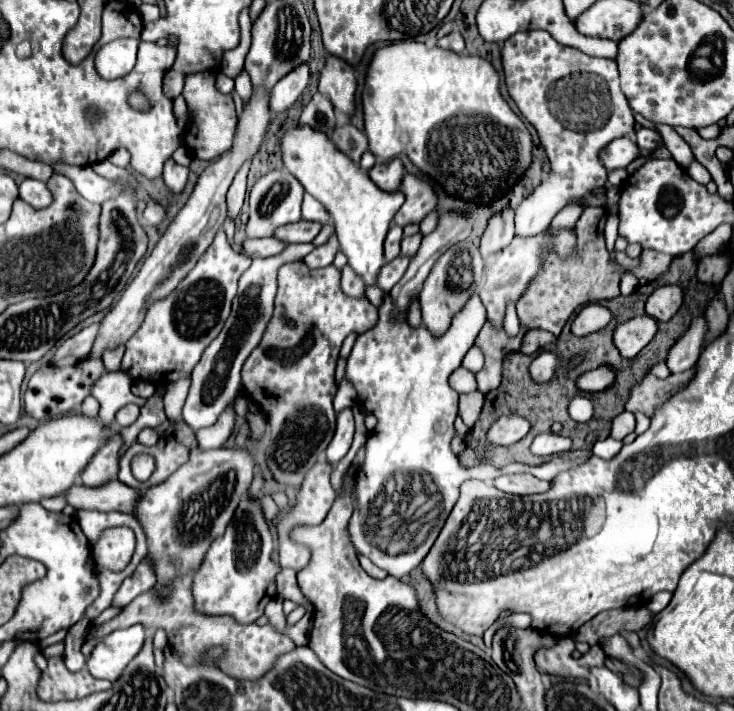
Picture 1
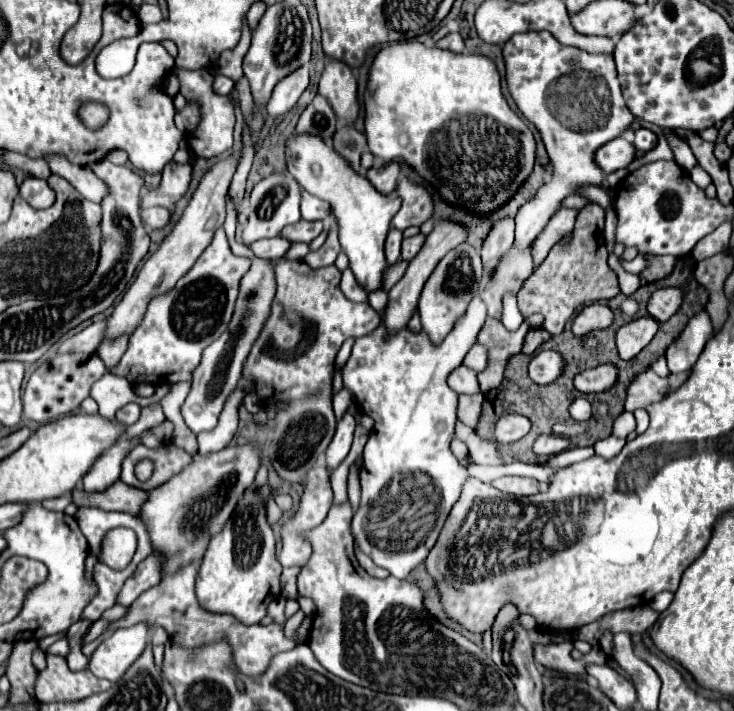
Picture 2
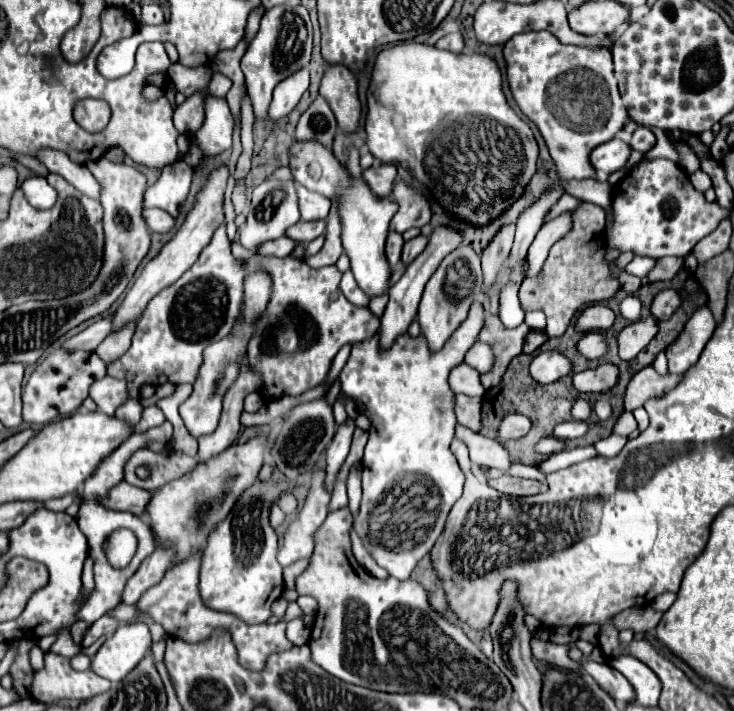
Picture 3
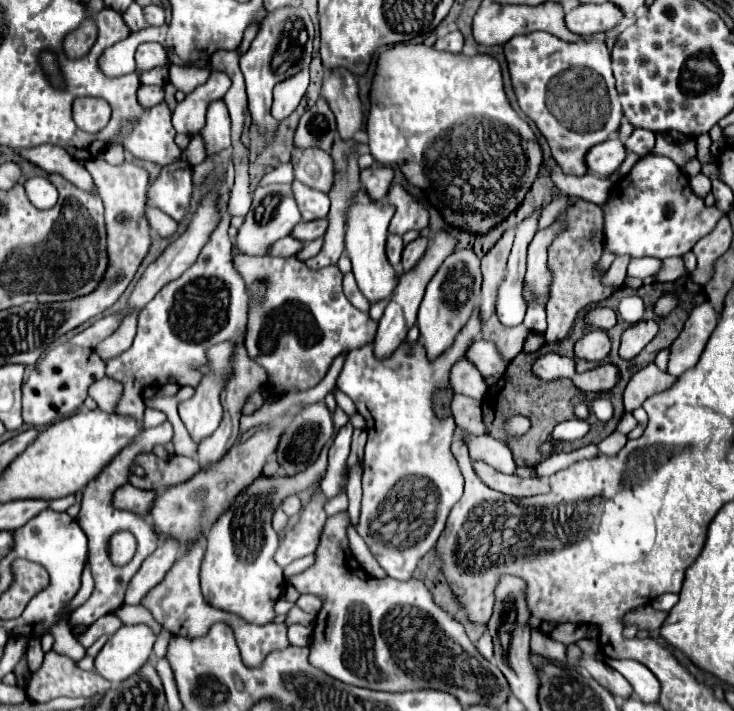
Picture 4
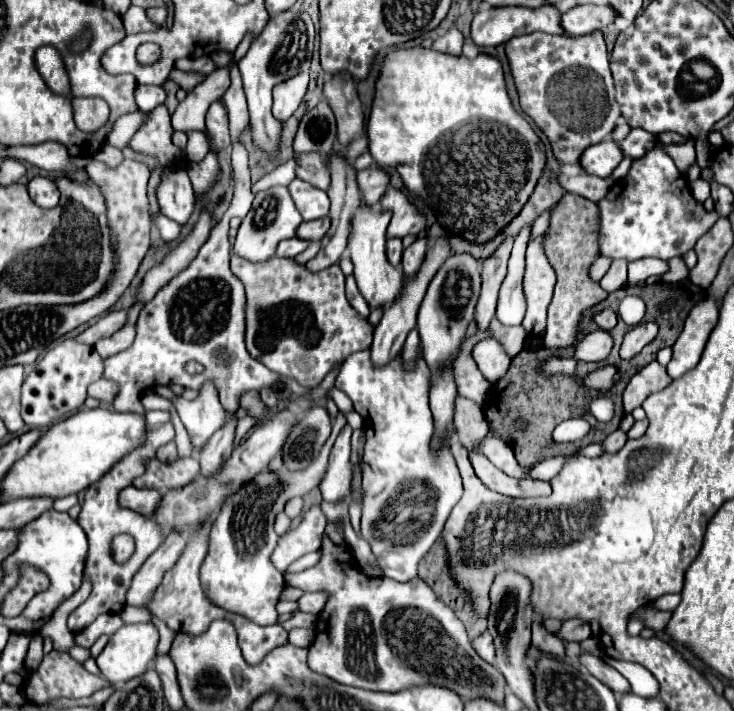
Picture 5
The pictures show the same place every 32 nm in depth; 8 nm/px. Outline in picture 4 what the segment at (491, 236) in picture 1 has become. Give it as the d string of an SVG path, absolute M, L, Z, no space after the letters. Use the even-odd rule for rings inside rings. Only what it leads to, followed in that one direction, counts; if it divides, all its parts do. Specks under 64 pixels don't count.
M506 230L502 234L502 238L482 258L484 284L482 284L480 312L482 312L484 322L494 314L496 292L498 292L498 286L504 280L504 274L506 274L506 260L508 260L510 248L512 248L512 240L514 240L514 230Z

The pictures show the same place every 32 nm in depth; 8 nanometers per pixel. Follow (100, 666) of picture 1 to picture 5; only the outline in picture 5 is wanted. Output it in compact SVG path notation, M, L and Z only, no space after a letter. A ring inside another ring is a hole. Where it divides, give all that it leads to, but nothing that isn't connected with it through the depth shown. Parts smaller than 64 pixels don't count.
M152 624L122 626L116 634L110 636L108 644L104 646L100 656L96 658L100 674L112 684L128 682L130 678L140 676L142 672L146 672L152 666L152 660L156 656L156 644L158 644L158 630Z

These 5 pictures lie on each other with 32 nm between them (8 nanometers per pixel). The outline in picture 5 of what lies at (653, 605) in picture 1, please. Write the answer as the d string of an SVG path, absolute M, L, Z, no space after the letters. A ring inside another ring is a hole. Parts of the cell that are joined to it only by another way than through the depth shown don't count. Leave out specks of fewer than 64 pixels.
M666 594L666 596L660 596L658 600L654 600L654 608L658 610L674 610L680 602L680 594Z

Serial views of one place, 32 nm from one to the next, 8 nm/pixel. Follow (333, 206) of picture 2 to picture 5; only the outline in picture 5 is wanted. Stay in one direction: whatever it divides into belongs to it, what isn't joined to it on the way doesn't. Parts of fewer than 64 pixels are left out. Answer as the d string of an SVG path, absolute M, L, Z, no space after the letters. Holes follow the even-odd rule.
M304 152L304 156L294 156L294 160L298 162L296 178L300 178L320 190L330 188L330 166L328 166L326 154ZM360 204L360 208L354 212L352 224L350 224L348 254L354 264L354 278L358 282L358 288L362 292L362 296L368 300L370 308L390 306L398 298L400 288L402 288L404 272L396 270L386 258L386 228L388 228L390 216L392 214L388 210Z

